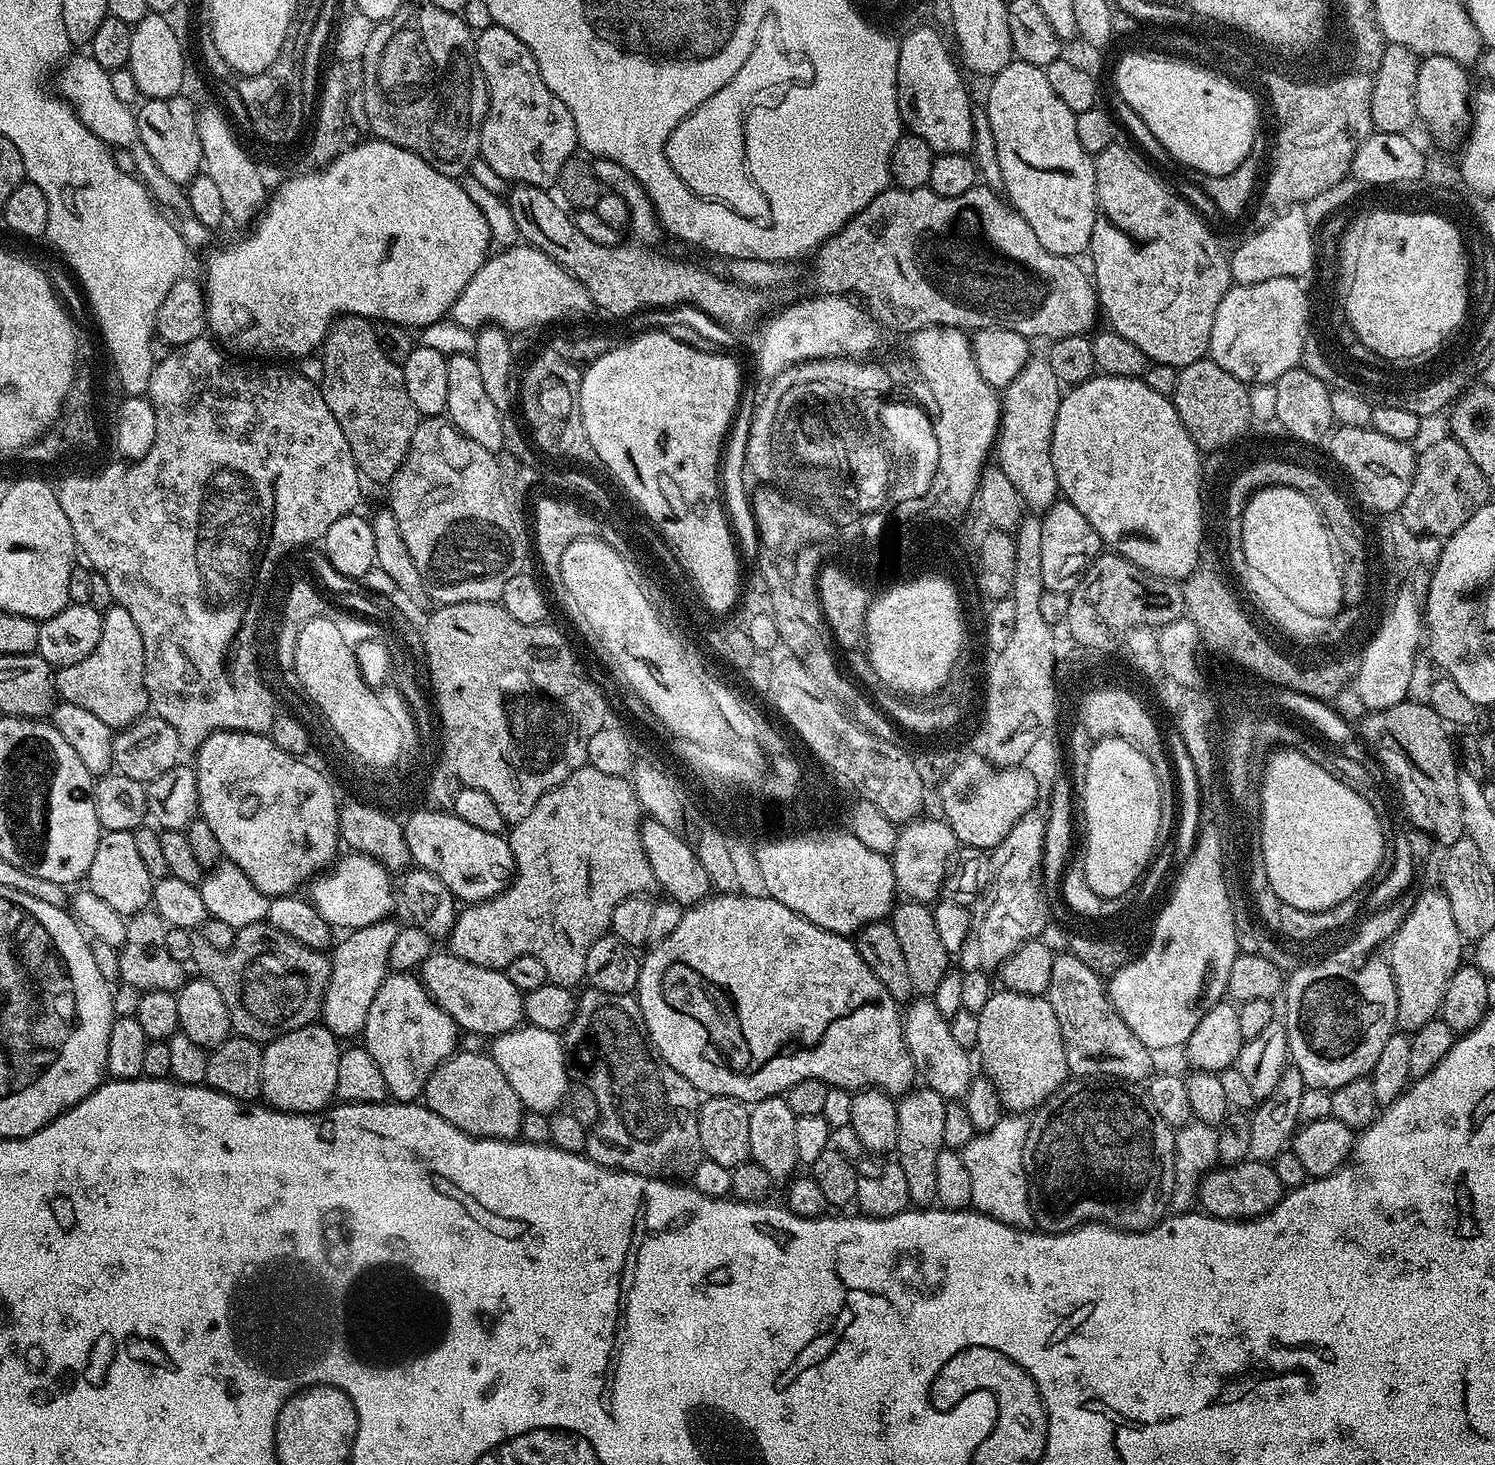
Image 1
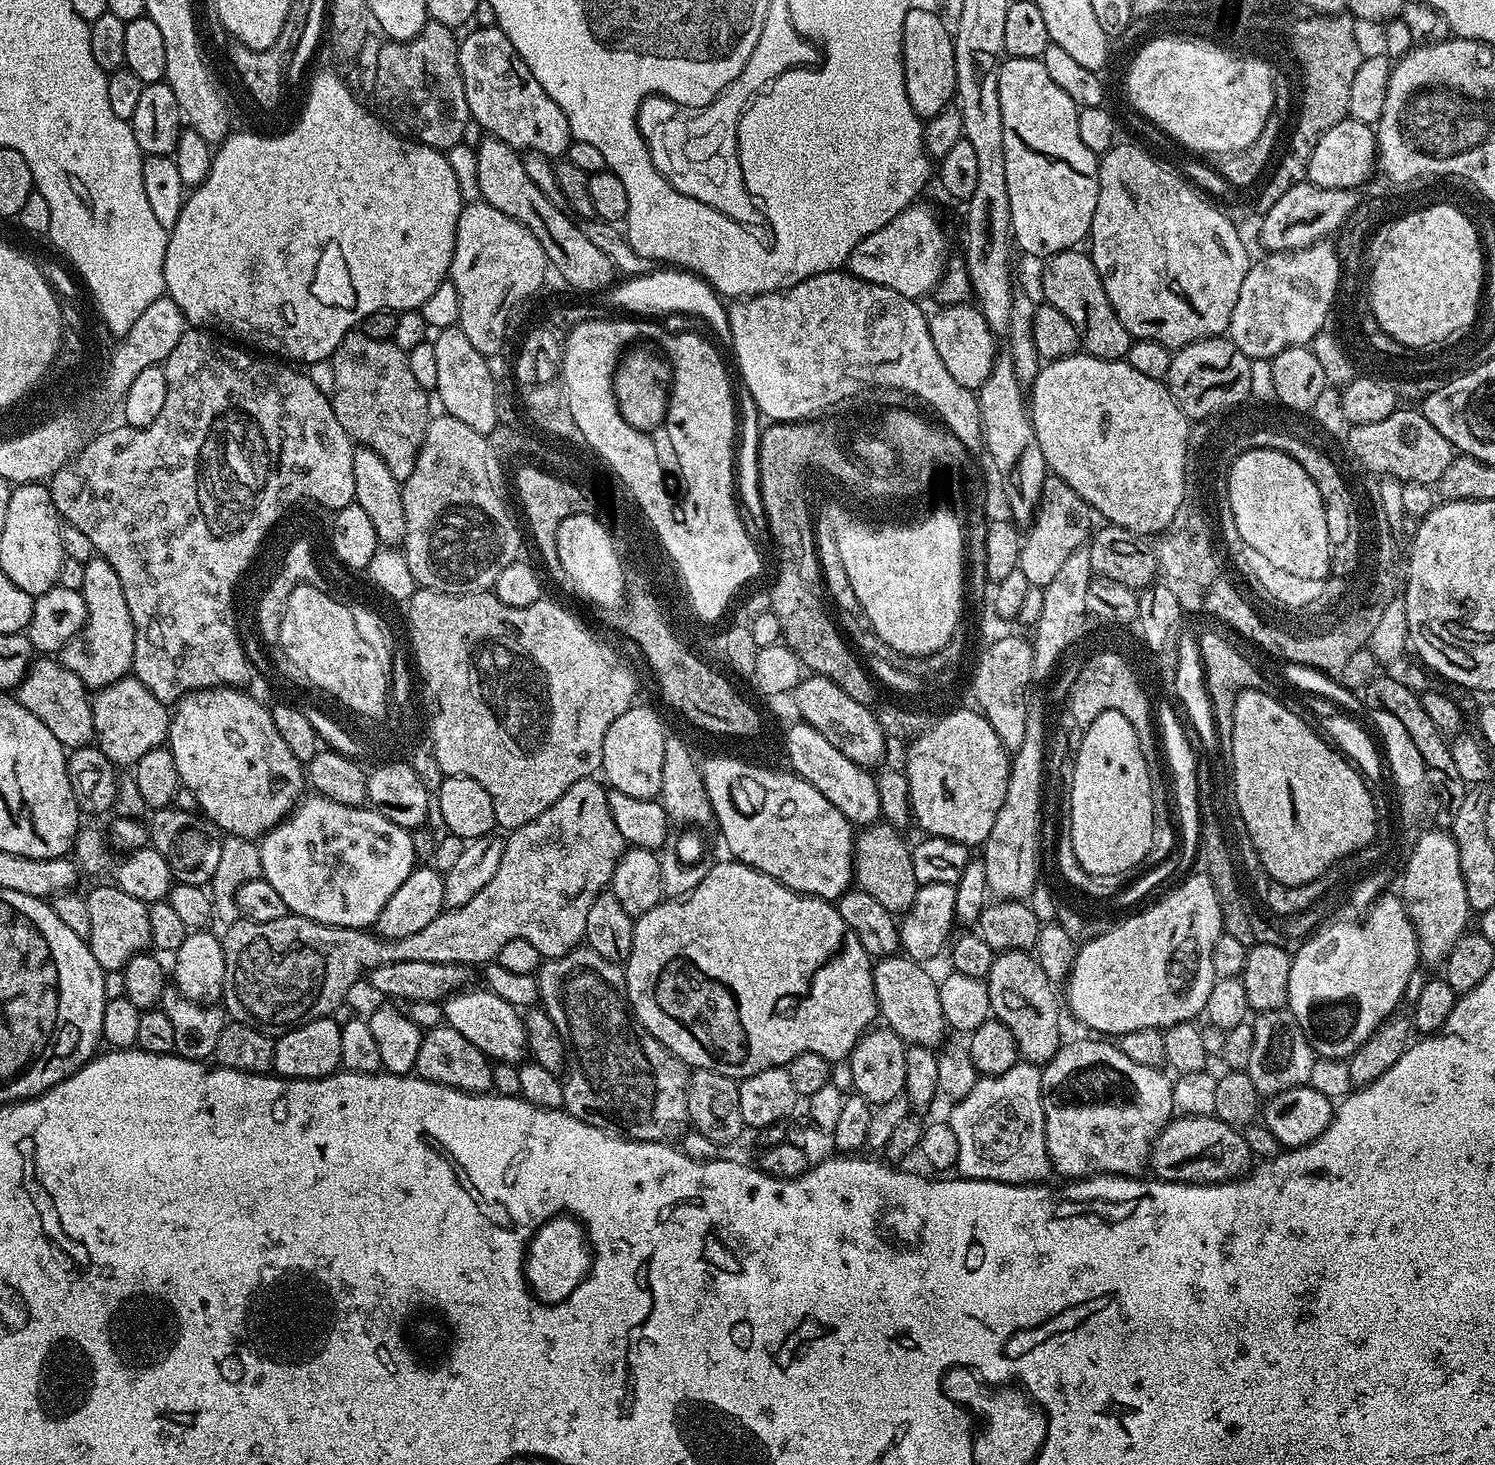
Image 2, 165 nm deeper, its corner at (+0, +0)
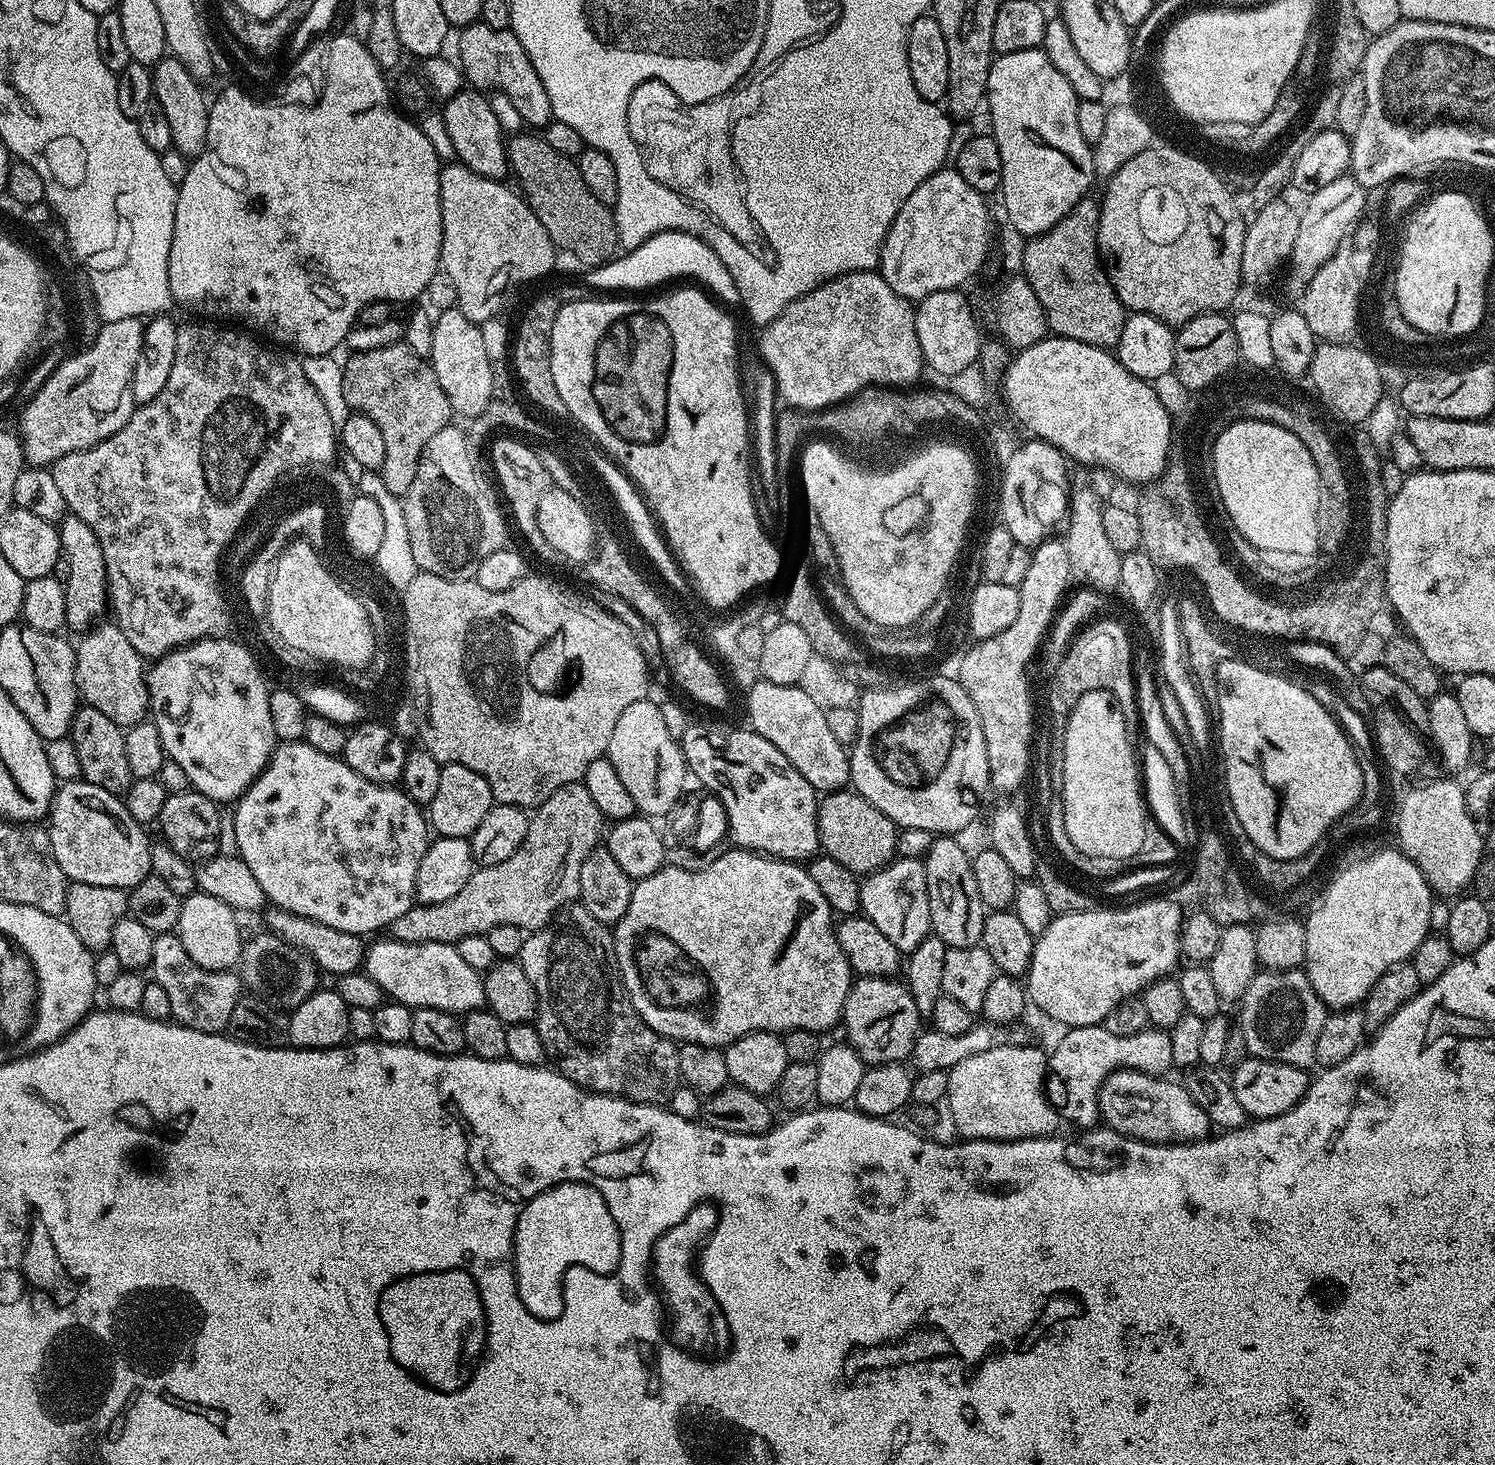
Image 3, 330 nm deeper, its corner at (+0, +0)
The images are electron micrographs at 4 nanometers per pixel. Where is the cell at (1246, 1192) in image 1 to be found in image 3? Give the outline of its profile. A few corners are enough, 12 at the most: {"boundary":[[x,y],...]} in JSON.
{"boundary":[[1120,1068],[1100,1087],[1103,1123],[1151,1144],[1214,1128],[1183,1083]]}

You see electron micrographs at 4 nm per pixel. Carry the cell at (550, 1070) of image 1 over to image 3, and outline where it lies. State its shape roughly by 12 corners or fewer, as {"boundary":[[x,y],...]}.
{"boundary":[[455,944],[367,945],[362,972],[413,1010],[485,1007]]}

